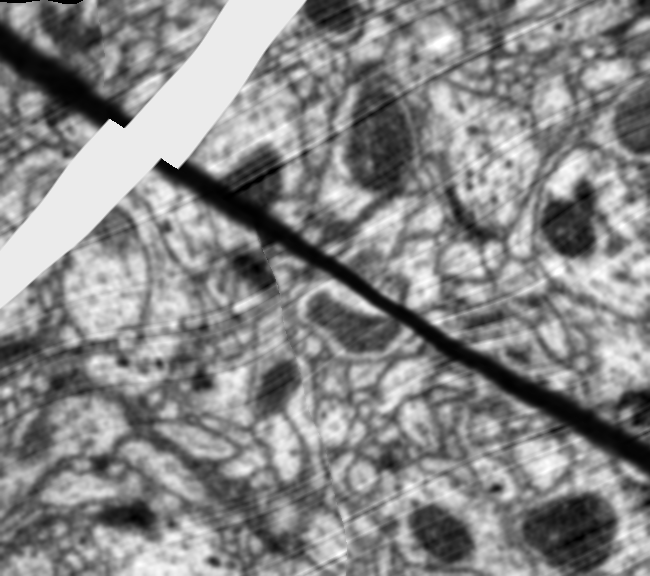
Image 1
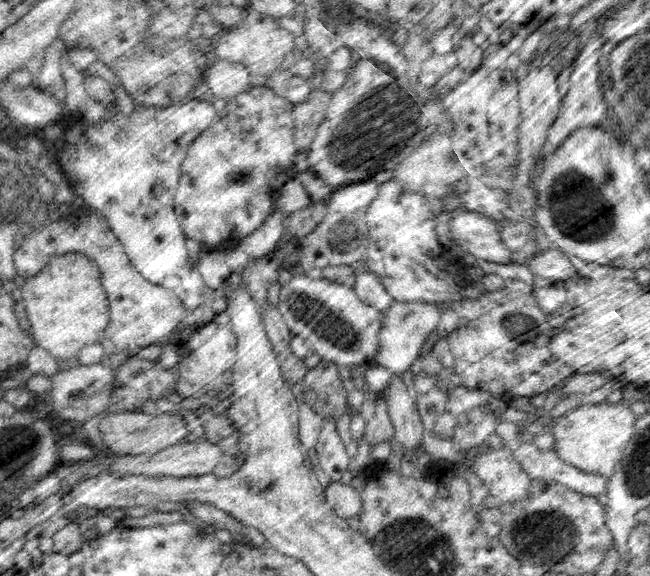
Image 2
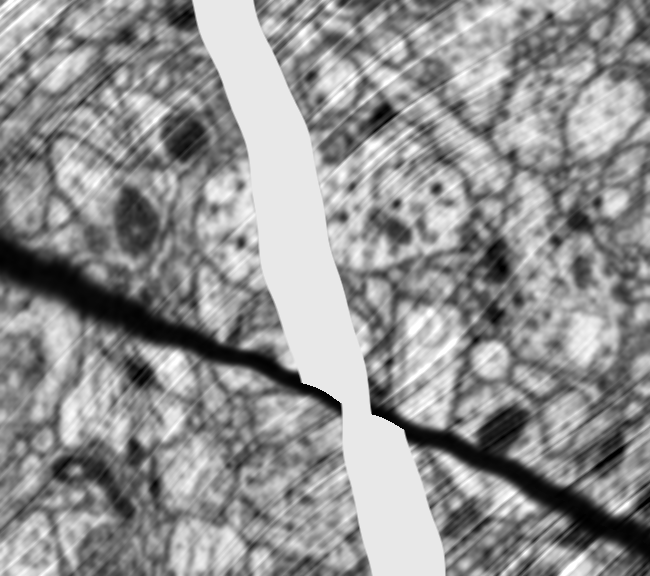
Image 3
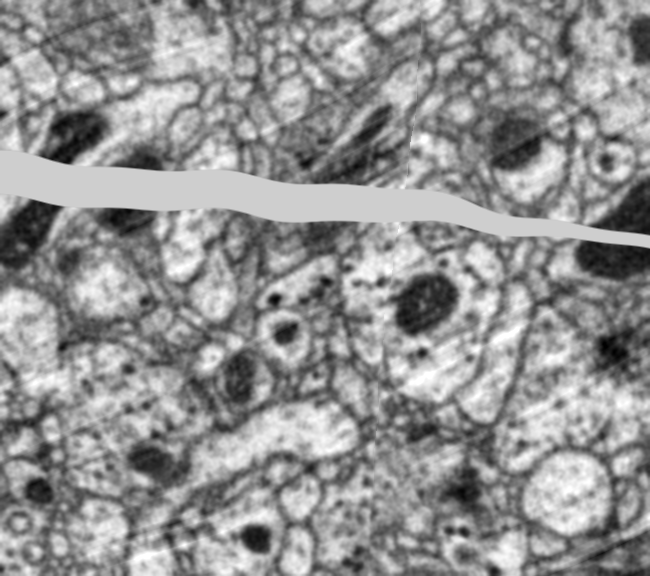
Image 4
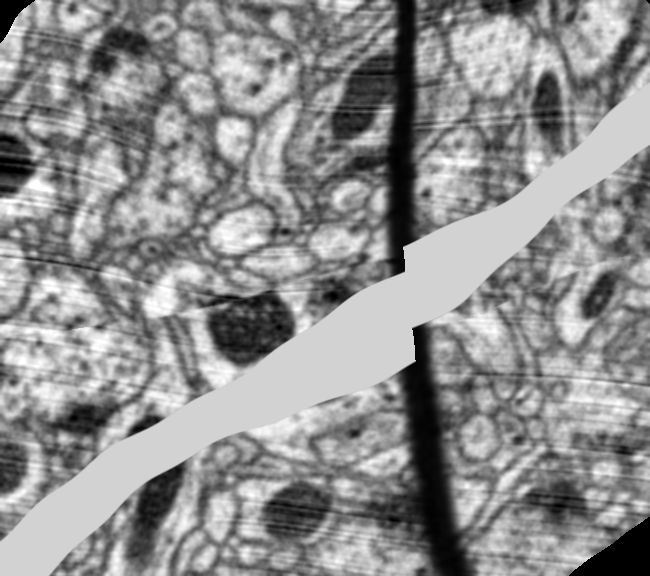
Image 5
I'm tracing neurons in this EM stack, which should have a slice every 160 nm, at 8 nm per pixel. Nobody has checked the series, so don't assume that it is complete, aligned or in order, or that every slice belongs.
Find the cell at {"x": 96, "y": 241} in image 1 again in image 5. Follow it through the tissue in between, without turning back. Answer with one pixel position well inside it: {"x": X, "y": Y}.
{"x": 499, "y": 52}

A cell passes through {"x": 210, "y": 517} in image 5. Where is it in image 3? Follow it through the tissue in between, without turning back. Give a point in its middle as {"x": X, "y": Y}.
{"x": 391, "y": 47}

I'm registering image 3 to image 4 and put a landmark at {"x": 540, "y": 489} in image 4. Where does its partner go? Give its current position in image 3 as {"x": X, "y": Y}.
{"x": 589, "y": 152}

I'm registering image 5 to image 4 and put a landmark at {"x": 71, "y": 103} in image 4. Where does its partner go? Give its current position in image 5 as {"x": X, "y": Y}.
{"x": 637, "y": 282}

